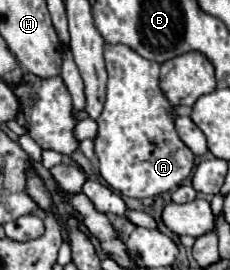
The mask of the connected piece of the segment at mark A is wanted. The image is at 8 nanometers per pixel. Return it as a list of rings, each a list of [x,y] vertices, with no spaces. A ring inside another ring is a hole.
[[[121,44],[105,46],[105,62],[109,72],[107,100],[101,116],[97,118],[99,134],[95,138],[95,154],[99,158],[101,176],[113,190],[119,190],[121,194],[131,198],[159,196],[167,190],[177,188],[187,176],[191,176],[195,166],[195,154],[181,142],[173,128],[173,106],[159,88],[159,64],[137,56],[137,52]]]

